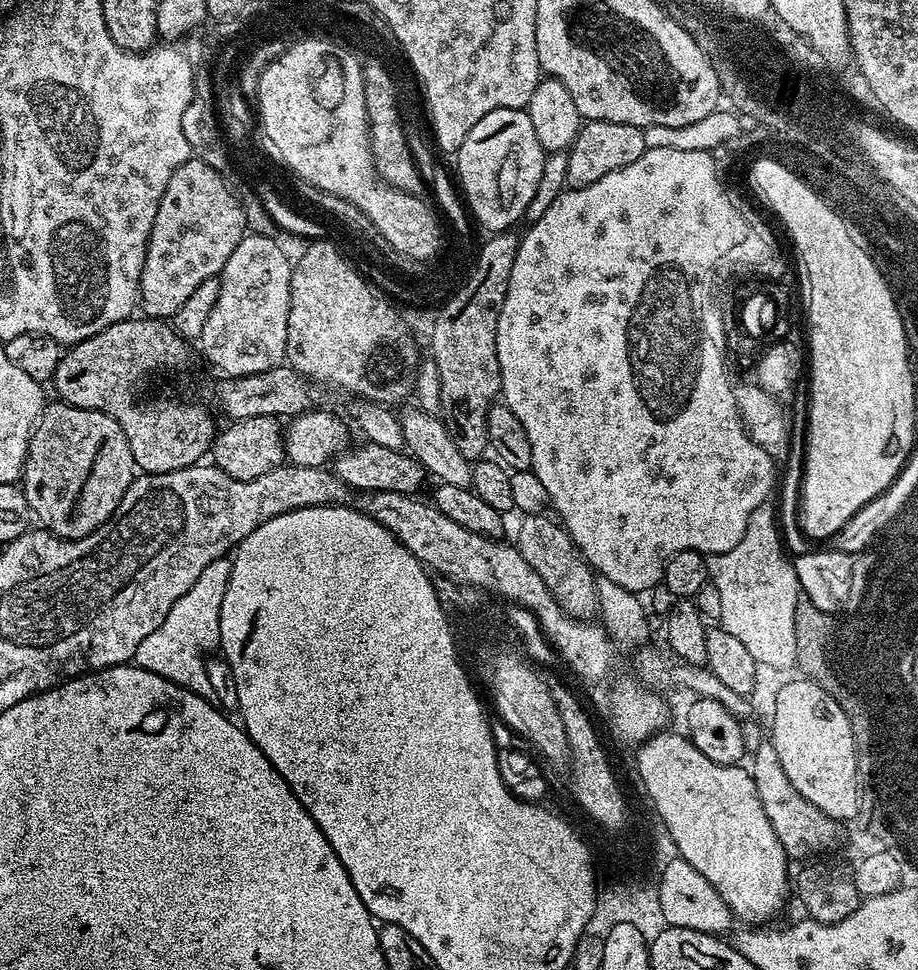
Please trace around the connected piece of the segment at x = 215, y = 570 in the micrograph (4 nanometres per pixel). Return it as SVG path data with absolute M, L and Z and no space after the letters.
M225 558L210 562L198 582L170 606L170 614L166 614L166 622L154 630L138 646L135 665L142 670L150 670L178 687L198 694L203 700L215 701L213 687L206 674L206 654L215 649L220 642L220 615L222 614L222 598L226 598L226 586L230 583L231 559Z

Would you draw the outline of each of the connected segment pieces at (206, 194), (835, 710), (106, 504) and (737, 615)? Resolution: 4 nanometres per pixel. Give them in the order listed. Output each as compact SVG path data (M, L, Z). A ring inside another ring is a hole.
M195 158L180 164L178 170L170 174L170 182L166 182L166 194L162 194L162 202L158 202L158 214L154 214L154 226L150 230L142 266L138 308L145 317L167 321L176 313L178 306L182 306L182 302L186 302L186 298L190 298L190 294L202 286L202 282L219 277L230 254L234 254L234 250L245 243L242 206L237 200L237 193L232 188L228 189L222 177L219 171Z
M813 683L779 685L778 692L770 737L790 785L830 818L855 821L860 809L860 785L853 777L850 718L846 718L843 706Z
M63 402L49 403L36 421L36 429L28 439L28 453L24 459L22 487L28 511L40 519L39 527L61 536L63 540L86 538L97 526L112 516L118 502L136 476L136 467L126 434L118 422L95 408L79 408Z
M764 503L758 506L758 510L754 510L754 514L750 514L750 522L746 526L746 534L742 534L742 542L738 542L738 546L734 546L734 550L726 550L720 556L708 556L708 578L711 584L718 590L720 601L722 601L722 614L720 615L719 627L726 629L730 634L734 634L734 638L738 638L738 642L746 645L746 650L750 650L750 654L754 654L757 665L766 666L766 669L773 670L777 665L789 663L793 655L793 634L792 634L792 618L795 605L795 593L801 591L798 576L795 573L795 566L790 559L789 553L785 549L785 543L782 539L781 525L778 523L777 509L771 508L771 503Z

